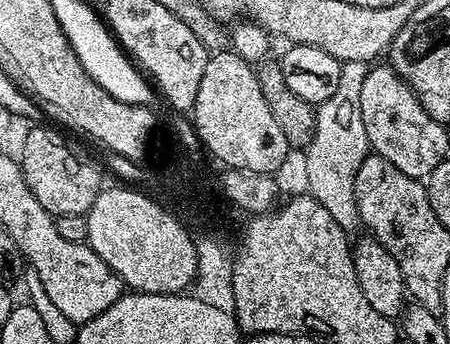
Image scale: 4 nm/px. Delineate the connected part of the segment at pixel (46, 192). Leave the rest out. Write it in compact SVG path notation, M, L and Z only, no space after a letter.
M32 129L27 134L26 143L18 156L18 162L26 185L34 197L38 197L38 205L46 209L54 217L60 215L85 215L94 205L98 193L102 189L100 171L92 163L79 159L64 144L64 139L56 131L48 131L44 135L44 143L40 143L38 130Z

